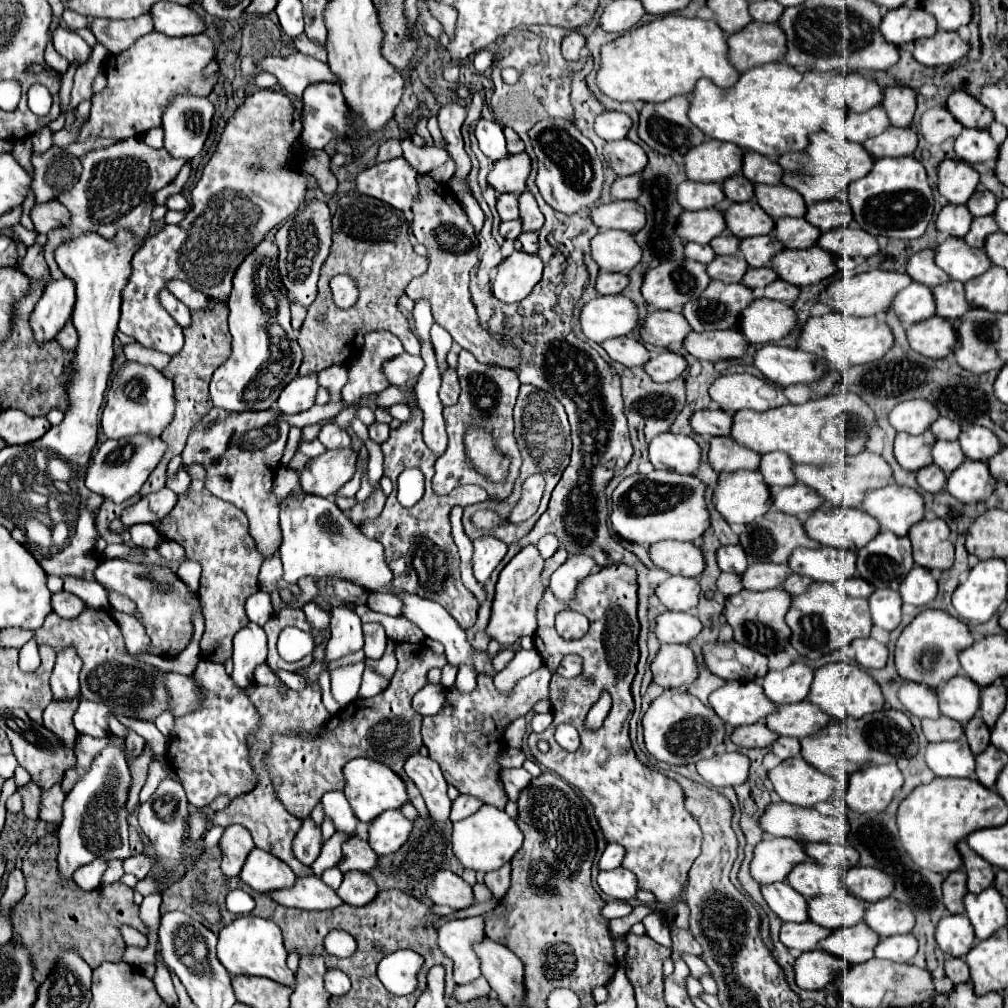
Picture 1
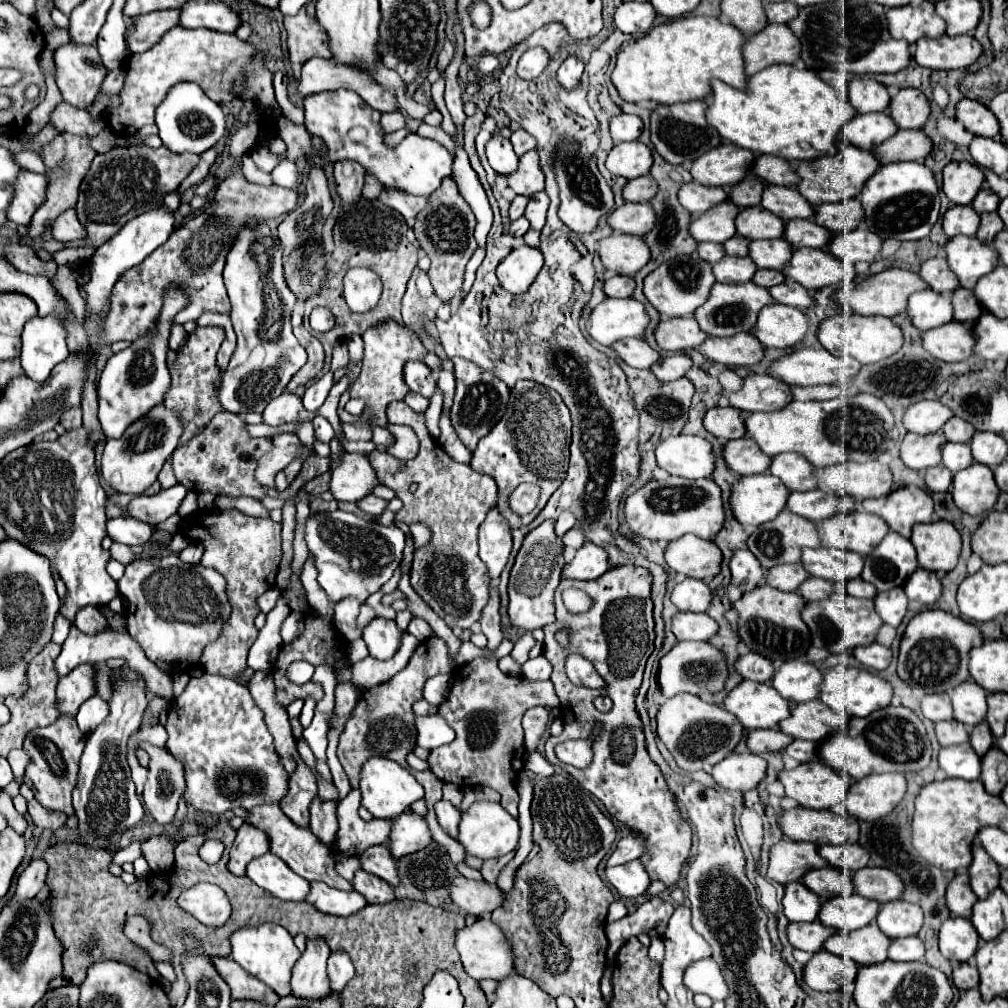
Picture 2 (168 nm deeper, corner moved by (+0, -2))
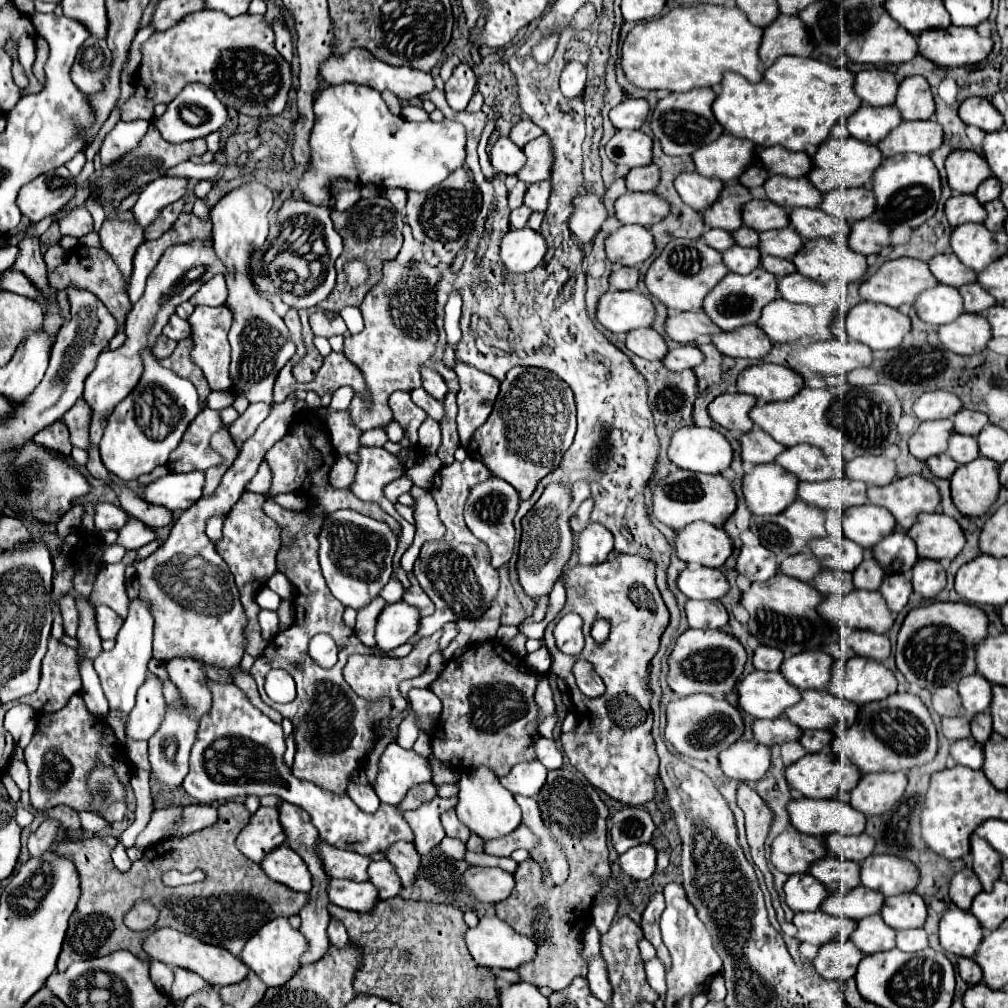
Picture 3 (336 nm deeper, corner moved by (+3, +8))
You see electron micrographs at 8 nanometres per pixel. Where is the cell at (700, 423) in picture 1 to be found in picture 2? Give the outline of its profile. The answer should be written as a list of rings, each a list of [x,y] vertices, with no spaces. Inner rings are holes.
[[[711,408],[703,418],[703,426],[717,440],[733,440],[745,436],[745,424],[737,408]]]

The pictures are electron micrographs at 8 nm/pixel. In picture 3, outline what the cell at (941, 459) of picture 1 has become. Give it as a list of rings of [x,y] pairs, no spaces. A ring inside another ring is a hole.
[[[954,434],[950,438],[950,444],[948,444],[948,456],[952,456],[958,464],[966,464],[970,460],[974,460],[980,450],[978,450],[978,442],[974,436],[964,436],[964,434]]]

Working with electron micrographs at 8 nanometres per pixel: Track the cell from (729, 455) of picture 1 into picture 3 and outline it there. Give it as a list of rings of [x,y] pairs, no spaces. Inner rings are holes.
[[[754,426],[750,432],[746,432],[740,438],[740,444],[742,444],[742,460],[746,466],[774,462],[776,456],[786,450],[786,446],[776,442],[770,434],[766,434],[758,426]]]

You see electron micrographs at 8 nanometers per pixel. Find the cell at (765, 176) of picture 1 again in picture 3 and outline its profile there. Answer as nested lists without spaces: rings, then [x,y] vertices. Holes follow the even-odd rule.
[[[770,146],[760,150],[760,160],[770,174],[784,174],[790,178],[806,176],[812,168],[810,156],[806,152],[784,150],[782,146]]]

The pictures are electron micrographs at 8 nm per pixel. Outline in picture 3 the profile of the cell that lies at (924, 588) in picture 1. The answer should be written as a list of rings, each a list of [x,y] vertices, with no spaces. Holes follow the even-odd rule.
[[[920,558],[912,568],[912,586],[914,592],[922,594],[924,598],[938,596],[946,586],[946,572],[942,564]]]

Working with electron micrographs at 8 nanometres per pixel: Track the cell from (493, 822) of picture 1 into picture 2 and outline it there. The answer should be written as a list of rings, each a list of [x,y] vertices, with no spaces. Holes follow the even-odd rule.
[[[475,802],[461,818],[459,822],[459,836],[457,840],[465,848],[467,854],[481,858],[481,860],[491,860],[491,858],[501,858],[509,852],[513,852],[519,844],[519,822],[503,812],[501,804],[495,802]]]

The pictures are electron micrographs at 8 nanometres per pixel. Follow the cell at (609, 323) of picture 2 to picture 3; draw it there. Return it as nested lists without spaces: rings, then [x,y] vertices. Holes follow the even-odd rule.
[[[610,290],[600,298],[596,318],[606,330],[620,334],[636,328],[650,328],[656,318],[656,308],[652,300],[638,290]]]

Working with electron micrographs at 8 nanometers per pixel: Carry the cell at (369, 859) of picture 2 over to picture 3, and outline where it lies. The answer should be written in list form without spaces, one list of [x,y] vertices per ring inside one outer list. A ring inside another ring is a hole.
[[[396,842],[386,852],[388,862],[396,868],[404,886],[410,886],[416,880],[416,870],[420,868],[420,854],[416,852],[412,842]]]

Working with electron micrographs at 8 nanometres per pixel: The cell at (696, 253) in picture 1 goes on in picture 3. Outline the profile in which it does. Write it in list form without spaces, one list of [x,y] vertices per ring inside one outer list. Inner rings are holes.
[[[710,228],[704,232],[704,240],[708,246],[716,248],[718,252],[724,252],[728,250],[730,246],[734,246],[734,238],[732,238],[732,232],[726,232],[726,230],[718,230],[718,228]]]

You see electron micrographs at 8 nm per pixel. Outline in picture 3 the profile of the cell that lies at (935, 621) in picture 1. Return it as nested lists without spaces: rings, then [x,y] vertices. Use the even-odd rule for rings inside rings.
[[[934,602],[908,612],[896,646],[896,666],[908,682],[914,682],[926,690],[936,690],[940,686],[956,688],[958,680],[976,672],[976,646],[988,636],[988,616],[982,608],[964,602]]]

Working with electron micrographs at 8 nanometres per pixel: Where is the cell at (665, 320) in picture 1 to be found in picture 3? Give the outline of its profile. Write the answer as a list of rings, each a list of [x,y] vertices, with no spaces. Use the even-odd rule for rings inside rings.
[[[702,310],[674,312],[666,320],[666,334],[680,344],[692,344],[698,336],[712,336],[718,332],[720,328]]]

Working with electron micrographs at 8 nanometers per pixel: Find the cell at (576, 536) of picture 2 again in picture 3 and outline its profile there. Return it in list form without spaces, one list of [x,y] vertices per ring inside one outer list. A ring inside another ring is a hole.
[[[588,498],[588,500],[578,508],[578,512],[574,514],[574,518],[572,518],[572,530],[574,530],[576,534],[580,534],[580,530],[588,526],[592,508],[594,508],[594,502],[592,502],[592,498]]]

